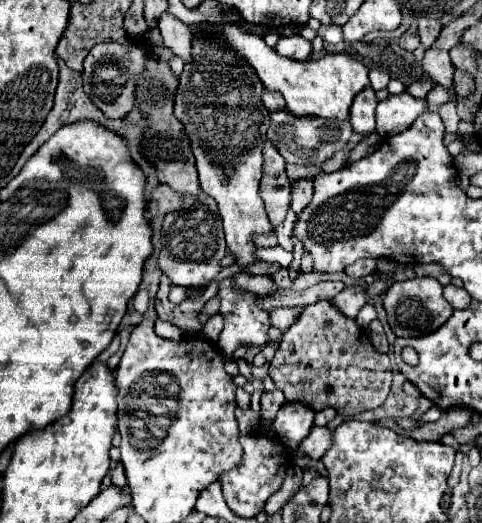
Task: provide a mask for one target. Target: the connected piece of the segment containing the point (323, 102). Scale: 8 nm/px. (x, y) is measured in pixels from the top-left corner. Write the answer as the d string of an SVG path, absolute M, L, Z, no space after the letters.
M226 24L218 28L222 30L222 36L228 38L226 42L250 62L250 66L260 76L262 84L268 90L282 92L286 100L286 108L296 116L320 116L320 118L346 120L350 114L354 96L362 92L366 86L370 86L368 68L362 62L350 58L348 54L326 54L318 60L312 60L312 64L306 64L306 62L288 60L284 56L278 56L278 52L266 46L262 38L246 34L234 24Z

